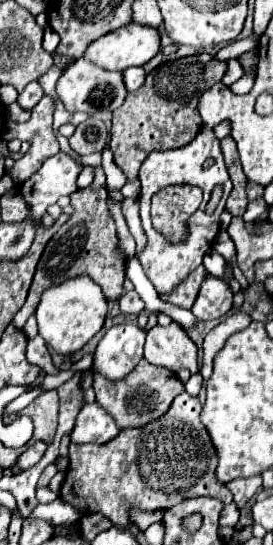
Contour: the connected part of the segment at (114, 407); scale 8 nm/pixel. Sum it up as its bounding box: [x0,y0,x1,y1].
[93,359,183,429]

